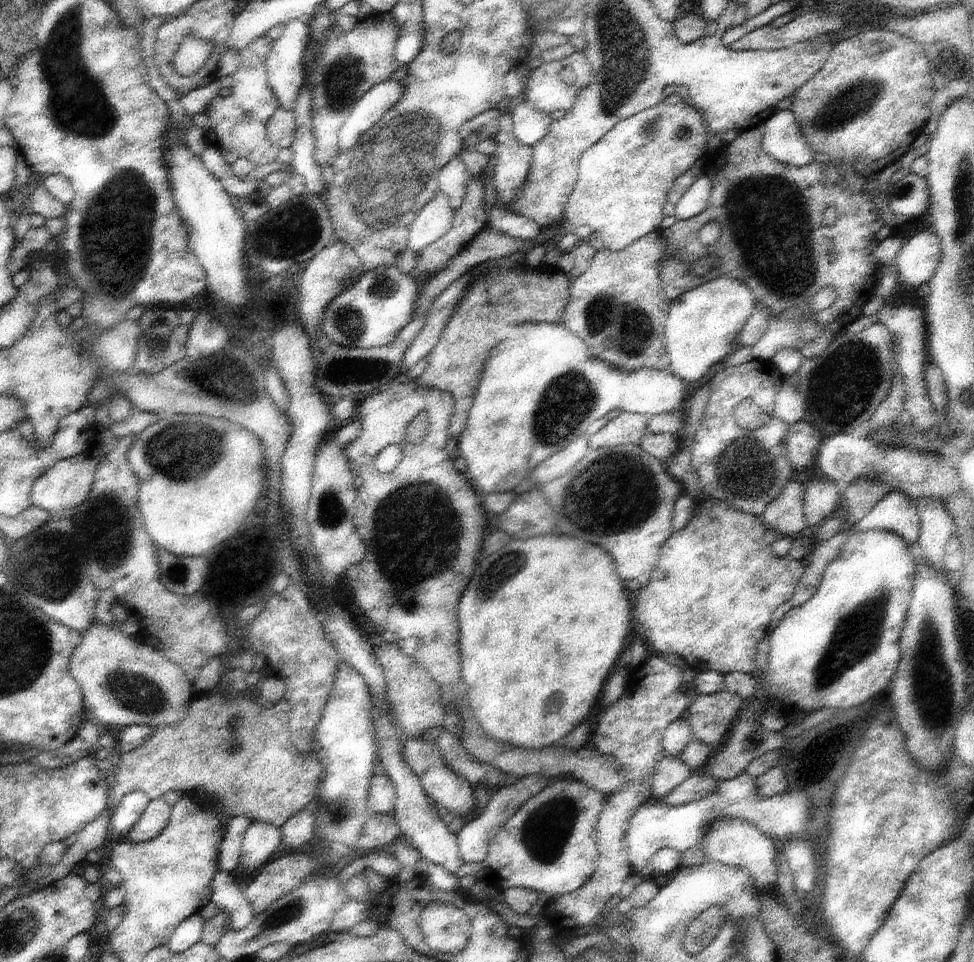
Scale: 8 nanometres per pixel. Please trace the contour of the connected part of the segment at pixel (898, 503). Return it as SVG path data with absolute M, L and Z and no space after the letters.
M891 490L859 524L849 526L851 534L869 532L869 530L885 530L903 538L911 548L917 548L921 536L921 518L915 506L915 500L905 496L903 492Z

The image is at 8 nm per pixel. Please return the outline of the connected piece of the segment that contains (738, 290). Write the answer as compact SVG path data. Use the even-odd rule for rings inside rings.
M729 276L701 284L671 300L669 318L665 322L665 350L673 374L685 382L707 380L723 366L725 358L739 348L739 332L753 314L755 304L751 290Z

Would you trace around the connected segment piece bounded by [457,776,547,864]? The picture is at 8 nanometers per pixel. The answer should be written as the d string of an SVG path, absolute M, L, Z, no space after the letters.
M525 776L525 778L515 778L509 784L503 784L487 802L485 810L481 816L477 816L473 822L465 824L459 834L457 834L457 842L459 842L459 858L463 860L463 864L481 864L487 854L489 854L489 844L491 840L499 834L499 830L503 828L503 824L529 800L533 798L537 792L541 792L545 788L545 780L543 776Z

